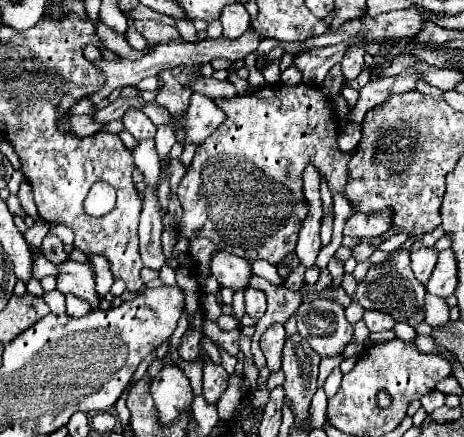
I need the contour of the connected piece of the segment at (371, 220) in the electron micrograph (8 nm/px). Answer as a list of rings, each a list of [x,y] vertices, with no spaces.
[[[353,208],[353,214],[349,216],[343,234],[359,234],[359,238],[379,236],[391,228],[389,224],[391,218],[393,218],[393,212],[389,212],[389,208],[381,214],[363,214],[363,212],[357,212],[357,208]]]

